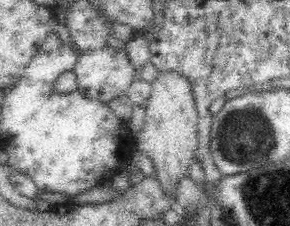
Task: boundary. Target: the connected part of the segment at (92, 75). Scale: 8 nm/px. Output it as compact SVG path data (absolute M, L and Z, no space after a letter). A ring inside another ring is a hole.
M109 46L78 53L73 72L77 77L77 90L86 99L98 99L103 103L126 94L126 89L130 87L136 73L126 52Z

